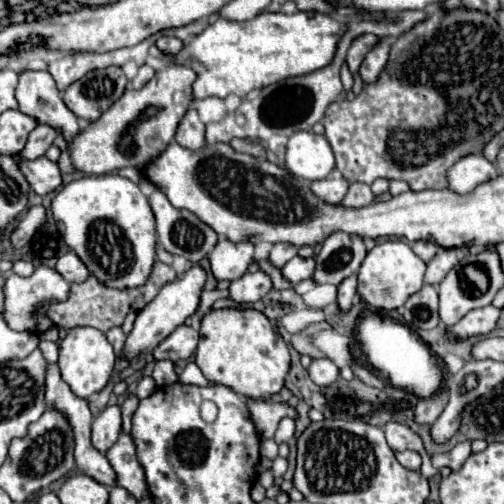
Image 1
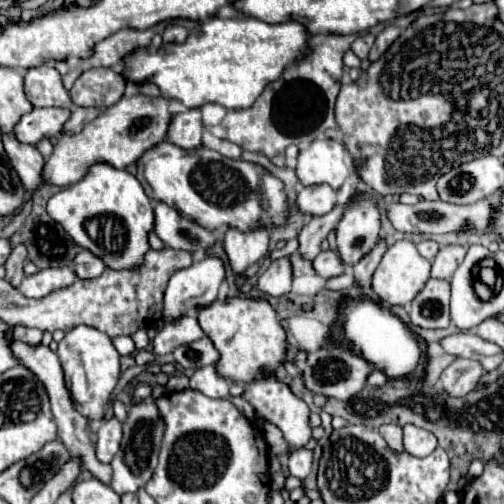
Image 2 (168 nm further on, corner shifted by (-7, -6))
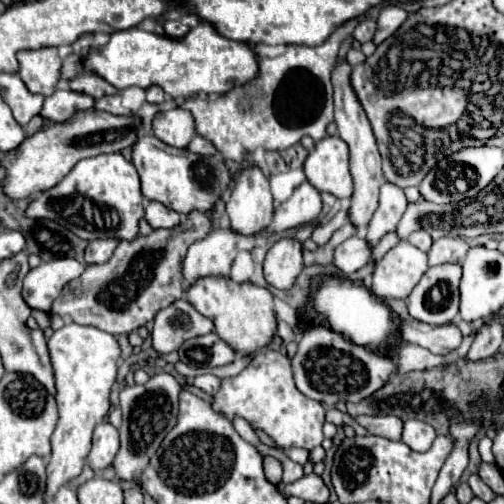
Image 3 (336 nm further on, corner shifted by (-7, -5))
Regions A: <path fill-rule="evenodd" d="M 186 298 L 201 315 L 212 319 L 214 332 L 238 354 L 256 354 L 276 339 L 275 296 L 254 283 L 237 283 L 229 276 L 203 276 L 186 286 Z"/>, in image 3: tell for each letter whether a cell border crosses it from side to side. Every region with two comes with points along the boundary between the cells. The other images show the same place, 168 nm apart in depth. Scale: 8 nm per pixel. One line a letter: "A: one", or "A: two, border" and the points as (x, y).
A: one

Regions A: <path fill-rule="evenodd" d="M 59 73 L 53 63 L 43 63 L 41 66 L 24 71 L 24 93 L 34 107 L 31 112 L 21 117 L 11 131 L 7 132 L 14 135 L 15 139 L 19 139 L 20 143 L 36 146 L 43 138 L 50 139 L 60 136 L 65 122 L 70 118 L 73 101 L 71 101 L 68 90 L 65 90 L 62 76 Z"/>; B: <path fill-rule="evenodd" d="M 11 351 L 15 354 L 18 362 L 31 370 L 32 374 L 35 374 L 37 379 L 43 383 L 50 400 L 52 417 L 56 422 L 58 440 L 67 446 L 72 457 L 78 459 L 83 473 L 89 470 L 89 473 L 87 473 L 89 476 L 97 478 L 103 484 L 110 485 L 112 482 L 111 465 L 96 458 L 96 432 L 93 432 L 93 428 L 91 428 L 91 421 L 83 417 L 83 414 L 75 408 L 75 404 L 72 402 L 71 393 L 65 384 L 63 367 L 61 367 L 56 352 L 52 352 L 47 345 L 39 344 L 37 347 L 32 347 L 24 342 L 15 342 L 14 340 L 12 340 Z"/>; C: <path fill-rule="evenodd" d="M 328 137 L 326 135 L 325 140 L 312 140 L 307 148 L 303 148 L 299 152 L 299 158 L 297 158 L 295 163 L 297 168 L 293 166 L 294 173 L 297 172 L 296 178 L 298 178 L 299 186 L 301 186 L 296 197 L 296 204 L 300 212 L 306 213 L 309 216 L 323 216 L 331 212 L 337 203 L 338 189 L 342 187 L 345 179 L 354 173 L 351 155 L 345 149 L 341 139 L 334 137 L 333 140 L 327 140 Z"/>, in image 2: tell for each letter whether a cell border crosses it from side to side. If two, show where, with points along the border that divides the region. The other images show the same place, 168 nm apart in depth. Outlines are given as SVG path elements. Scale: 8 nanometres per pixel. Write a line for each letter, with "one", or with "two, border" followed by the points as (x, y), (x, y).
A: two, border (33, 107), (61, 107), (69, 109)
B: one
C: two, border (301, 186), (327, 183), (337, 190)

